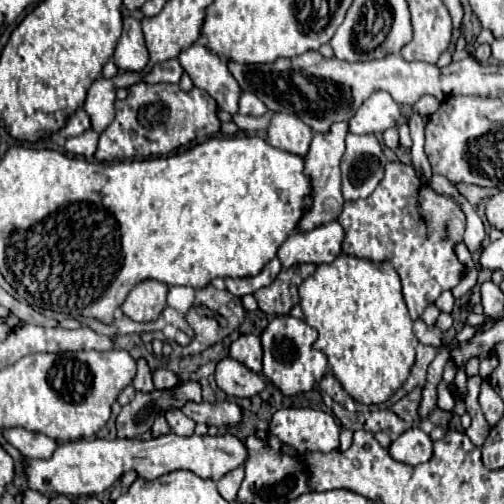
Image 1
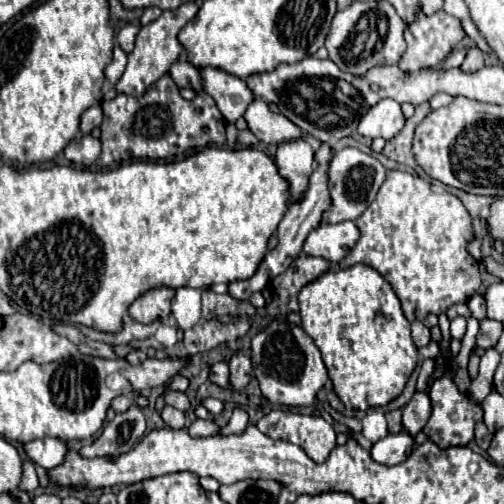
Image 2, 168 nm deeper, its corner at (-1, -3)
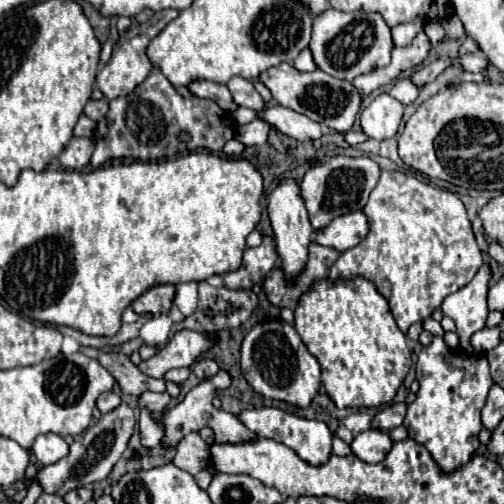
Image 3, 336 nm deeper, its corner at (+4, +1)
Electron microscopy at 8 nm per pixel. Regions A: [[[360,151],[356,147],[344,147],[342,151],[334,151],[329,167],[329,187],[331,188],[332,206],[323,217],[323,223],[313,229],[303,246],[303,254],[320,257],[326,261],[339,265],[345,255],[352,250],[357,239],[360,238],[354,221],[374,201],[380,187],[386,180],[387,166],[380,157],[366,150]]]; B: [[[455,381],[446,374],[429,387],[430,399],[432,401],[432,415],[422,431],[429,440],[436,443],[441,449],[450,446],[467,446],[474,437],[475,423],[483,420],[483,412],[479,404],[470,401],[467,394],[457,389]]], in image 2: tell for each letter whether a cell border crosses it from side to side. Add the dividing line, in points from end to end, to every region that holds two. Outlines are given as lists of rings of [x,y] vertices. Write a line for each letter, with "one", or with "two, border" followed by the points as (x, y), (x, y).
A: two, border (353, 221), (338, 222), (323, 222)
B: one

